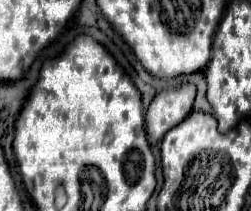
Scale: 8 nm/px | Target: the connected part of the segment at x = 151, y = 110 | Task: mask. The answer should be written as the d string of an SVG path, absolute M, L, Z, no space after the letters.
M182 83L174 89L158 93L146 111L148 141L160 143L160 139L192 111L194 97L196 87L192 83Z

